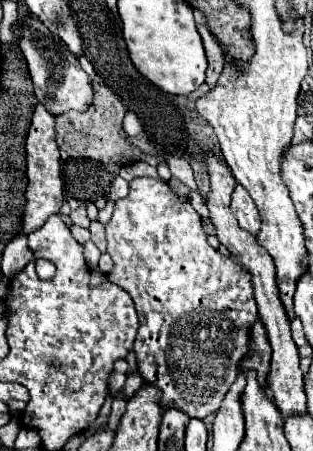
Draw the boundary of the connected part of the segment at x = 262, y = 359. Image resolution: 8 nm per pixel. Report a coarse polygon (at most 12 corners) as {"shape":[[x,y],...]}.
{"shape":[[260,320],[252,326],[252,358],[260,384],[270,370],[270,344]]}

